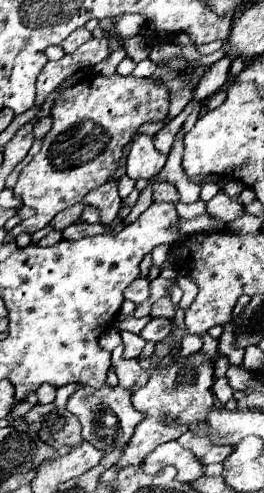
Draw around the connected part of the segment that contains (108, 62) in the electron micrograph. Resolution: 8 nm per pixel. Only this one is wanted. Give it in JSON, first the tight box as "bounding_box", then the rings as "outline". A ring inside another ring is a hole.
{"bounding_box":[92,49,126,77],"outline":[[[118,49],[118,51],[114,51],[108,59],[104,59],[102,63],[98,63],[96,67],[92,67],[98,75],[104,75],[104,77],[110,77],[110,75],[114,75],[116,73],[116,67],[118,67],[118,63],[122,61],[126,57],[126,53],[124,53],[124,49]]]}

